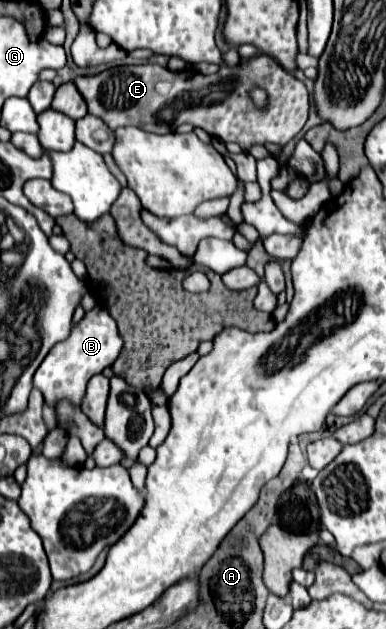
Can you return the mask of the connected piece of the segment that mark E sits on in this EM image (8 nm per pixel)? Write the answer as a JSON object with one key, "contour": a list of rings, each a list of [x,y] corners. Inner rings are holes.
{"contour":[[[257,55],[249,61],[237,63],[235,67],[223,65],[215,75],[203,75],[195,69],[175,73],[169,71],[167,67],[145,63],[145,65],[117,65],[97,75],[75,77],[73,83],[87,101],[89,113],[101,117],[113,131],[117,127],[133,125],[149,133],[171,133],[175,131],[177,125],[191,123],[193,127],[205,129],[209,135],[221,137],[225,143],[229,141],[239,143],[243,151],[249,151],[253,143],[287,145],[287,141],[293,139],[303,129],[309,115],[309,91],[303,85],[303,81],[287,73],[273,57],[267,55]],[[251,87],[263,87],[263,91],[267,91],[267,111],[259,111],[259,107],[251,103]]]}

